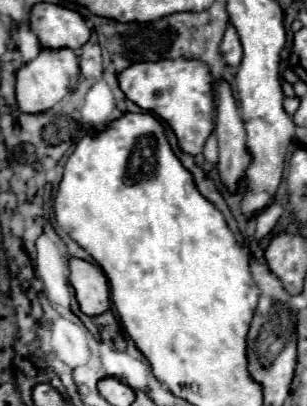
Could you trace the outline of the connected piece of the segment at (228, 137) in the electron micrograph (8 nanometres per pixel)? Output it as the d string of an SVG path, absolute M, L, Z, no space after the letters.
M227 81L219 83L217 97L219 97L219 103L217 103L219 165L217 169L225 189L231 195L235 195L239 189L241 175L245 175L245 167L249 167L249 151L245 151L245 127Z

